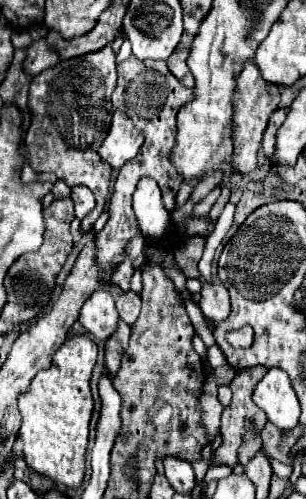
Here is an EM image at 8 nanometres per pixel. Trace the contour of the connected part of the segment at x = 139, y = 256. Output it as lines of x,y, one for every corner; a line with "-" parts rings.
139,235
139,237
135,237
133,241
129,241
129,245
125,247
125,257
127,259
131,259
131,263
135,265
135,267
139,267
141,263
143,263
143,245
145,245
145,241
143,241
145,237
143,235

